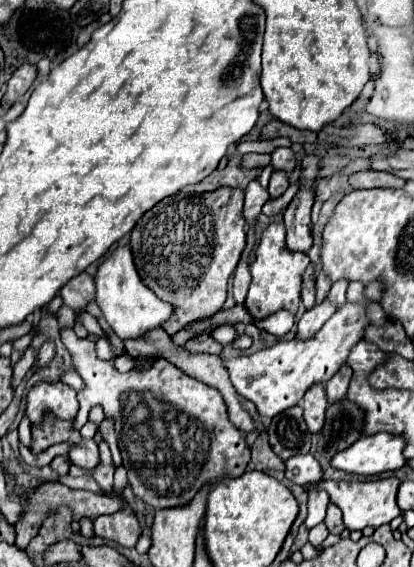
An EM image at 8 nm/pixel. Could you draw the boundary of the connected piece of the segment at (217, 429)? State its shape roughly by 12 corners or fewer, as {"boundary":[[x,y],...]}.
{"boundary":[[62,329],[116,425],[134,495],[184,505],[244,473],[250,449],[214,387],[158,359],[120,373]]}

